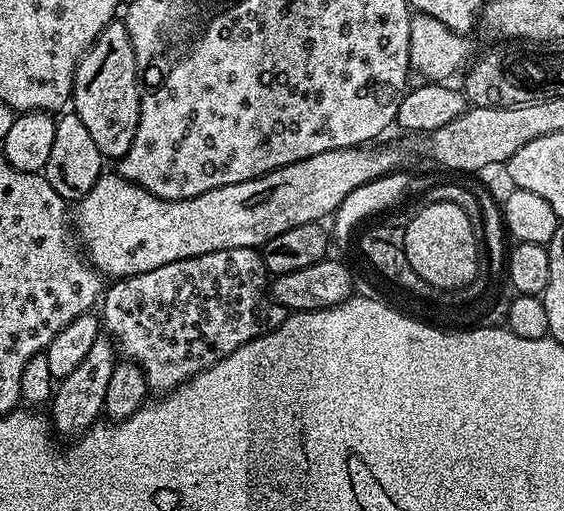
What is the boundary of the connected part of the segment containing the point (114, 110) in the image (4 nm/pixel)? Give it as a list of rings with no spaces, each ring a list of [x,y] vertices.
[[[113,20],[79,60],[71,96],[73,111],[87,127],[103,159],[122,159],[131,149],[139,124],[140,96],[140,74],[131,39],[125,23]]]

